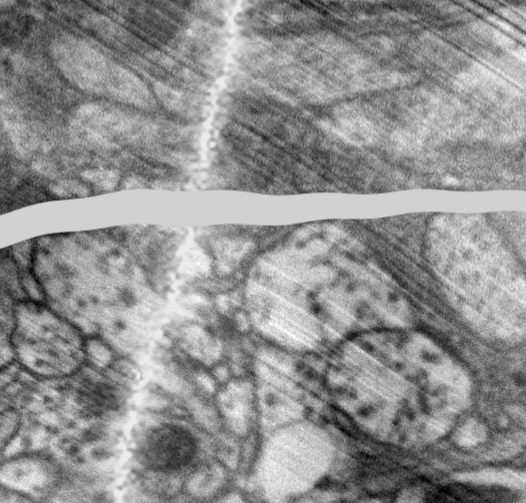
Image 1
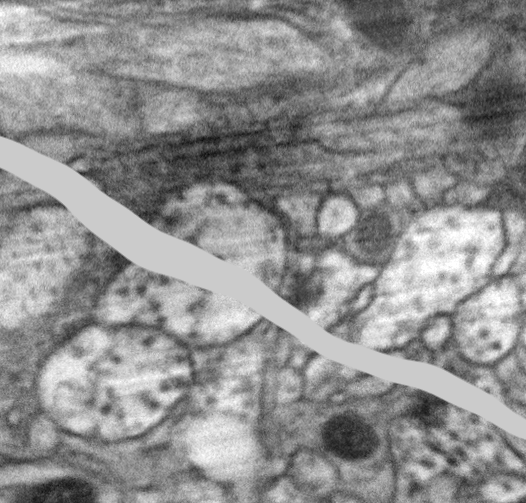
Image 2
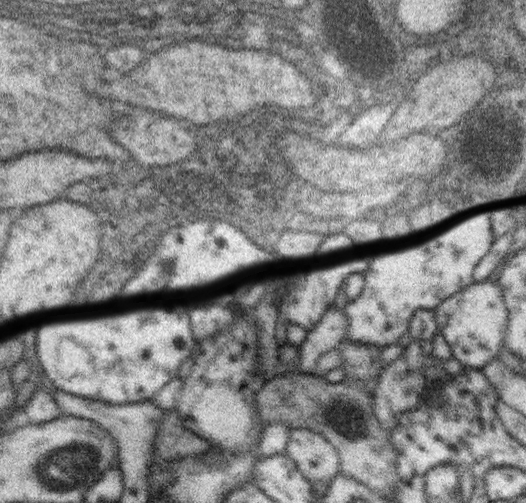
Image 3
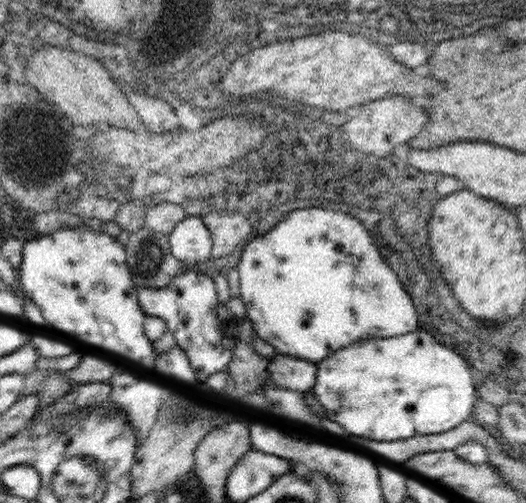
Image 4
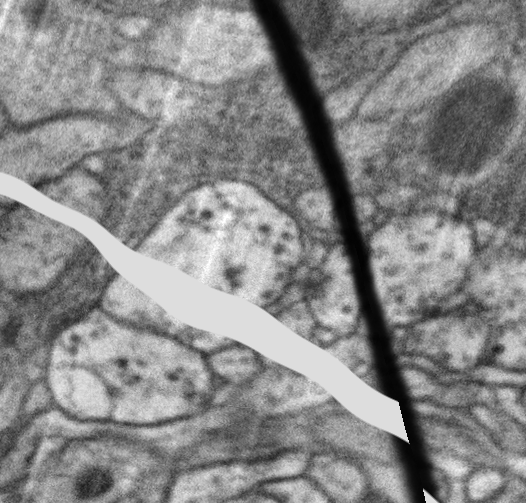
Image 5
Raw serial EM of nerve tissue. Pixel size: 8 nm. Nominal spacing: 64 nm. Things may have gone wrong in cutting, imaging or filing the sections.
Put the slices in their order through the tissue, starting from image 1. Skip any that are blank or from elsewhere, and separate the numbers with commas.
1, 2, 3, 4, 5

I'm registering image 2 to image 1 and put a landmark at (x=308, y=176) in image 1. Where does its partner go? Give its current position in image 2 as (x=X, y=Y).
(x=222, y=162)

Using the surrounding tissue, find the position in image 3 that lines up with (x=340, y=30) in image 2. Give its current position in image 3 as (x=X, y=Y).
(x=333, y=66)

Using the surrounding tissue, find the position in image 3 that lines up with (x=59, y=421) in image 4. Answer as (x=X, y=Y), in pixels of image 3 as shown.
(x=469, y=426)

